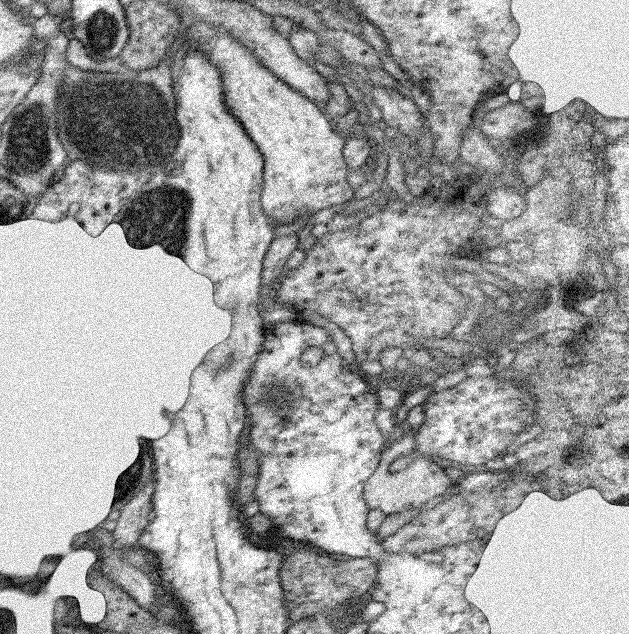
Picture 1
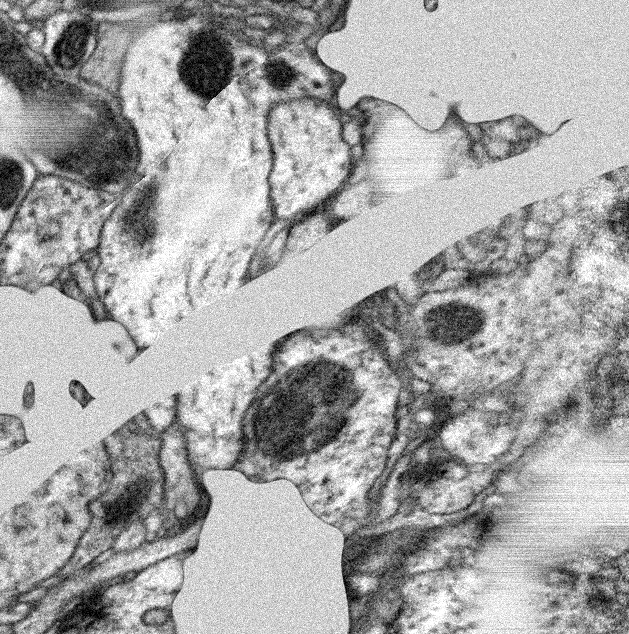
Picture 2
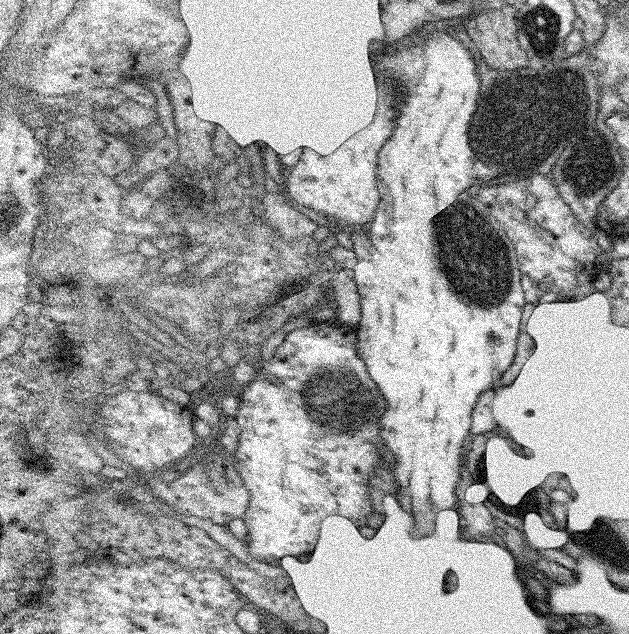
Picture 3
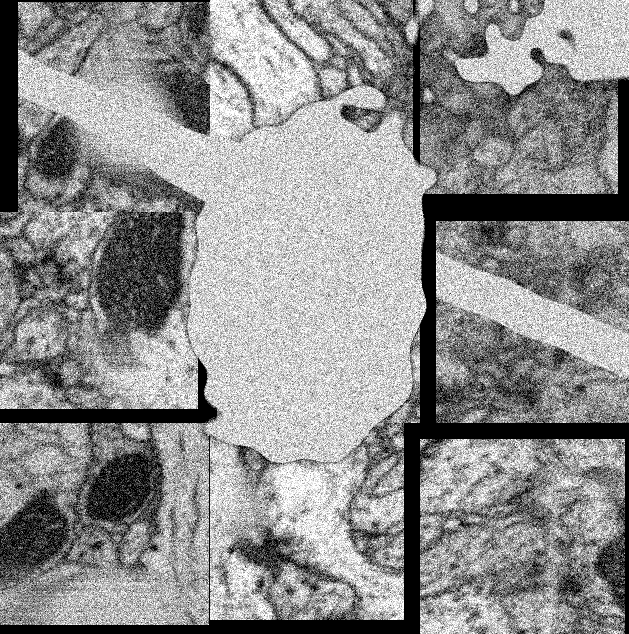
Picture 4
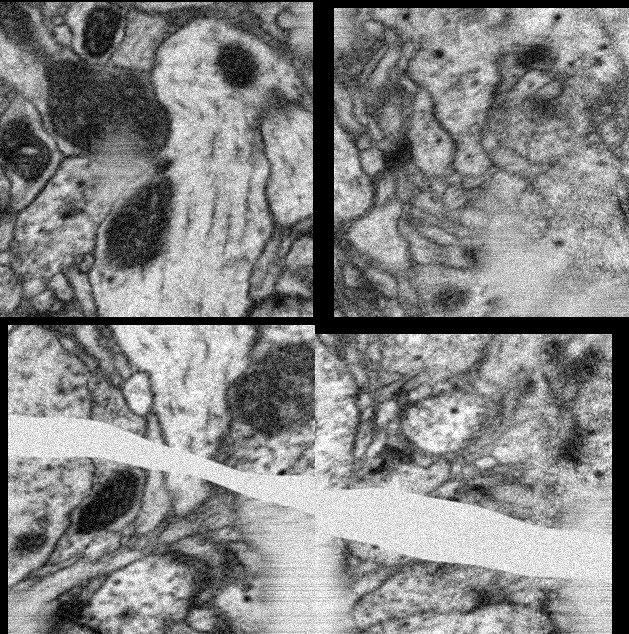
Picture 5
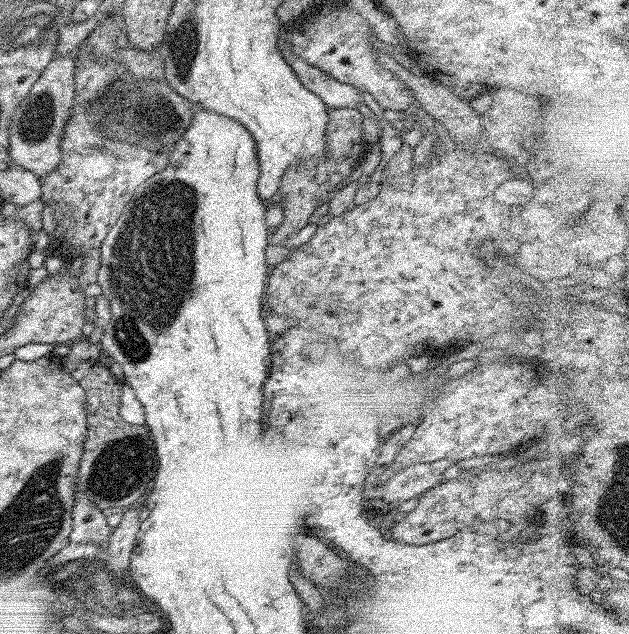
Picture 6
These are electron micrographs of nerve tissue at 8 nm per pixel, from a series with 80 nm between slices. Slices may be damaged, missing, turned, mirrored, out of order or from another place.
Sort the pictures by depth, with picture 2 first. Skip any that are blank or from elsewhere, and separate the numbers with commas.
2, 5, 3, 1, 4, 6

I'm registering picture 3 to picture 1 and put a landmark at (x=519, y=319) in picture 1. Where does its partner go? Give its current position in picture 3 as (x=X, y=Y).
(x=123, y=312)

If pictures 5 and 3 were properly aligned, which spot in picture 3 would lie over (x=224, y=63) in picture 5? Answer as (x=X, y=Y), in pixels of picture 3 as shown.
(x=418, y=73)

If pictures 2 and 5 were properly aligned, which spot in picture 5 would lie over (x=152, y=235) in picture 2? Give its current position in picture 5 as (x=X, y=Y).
(x=147, y=240)

